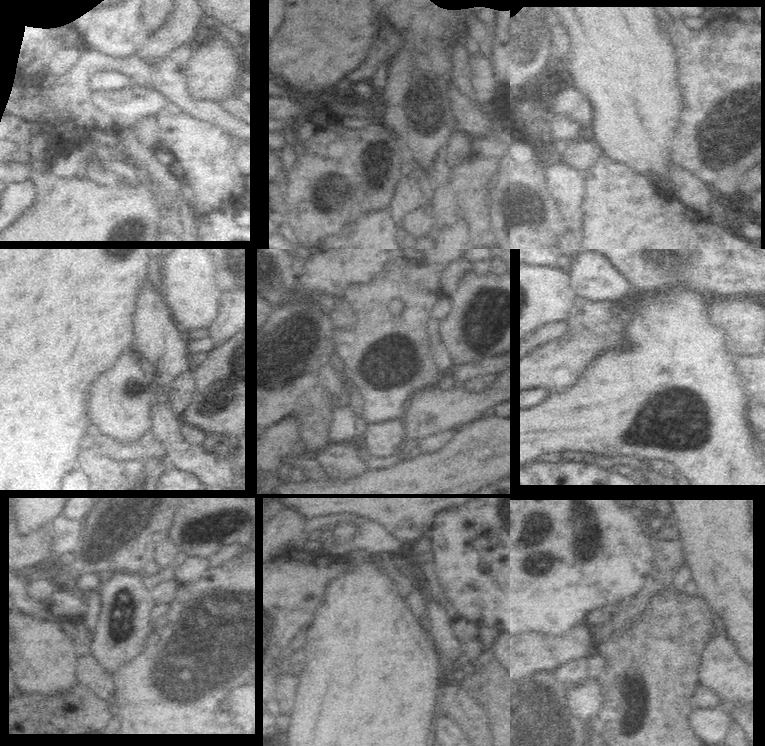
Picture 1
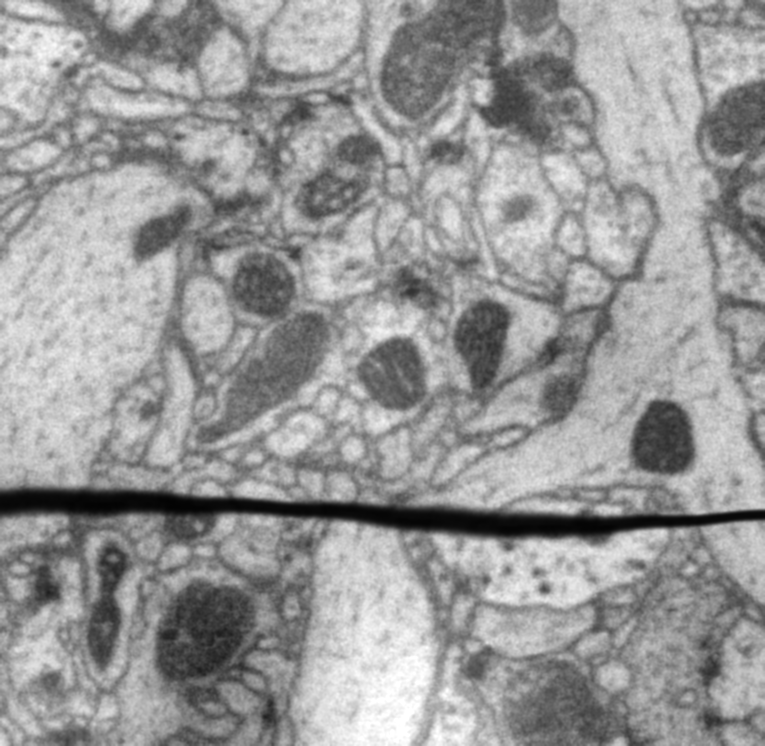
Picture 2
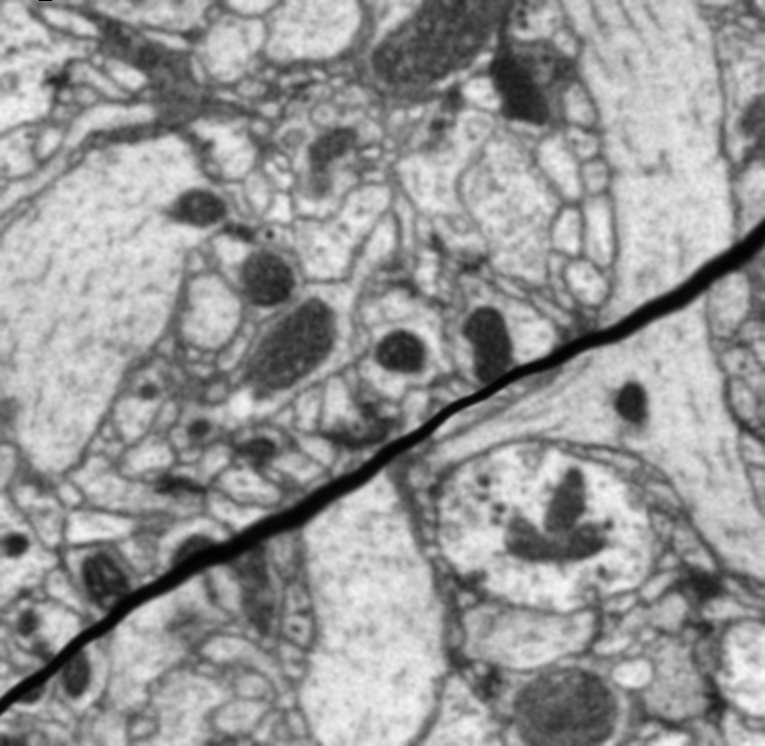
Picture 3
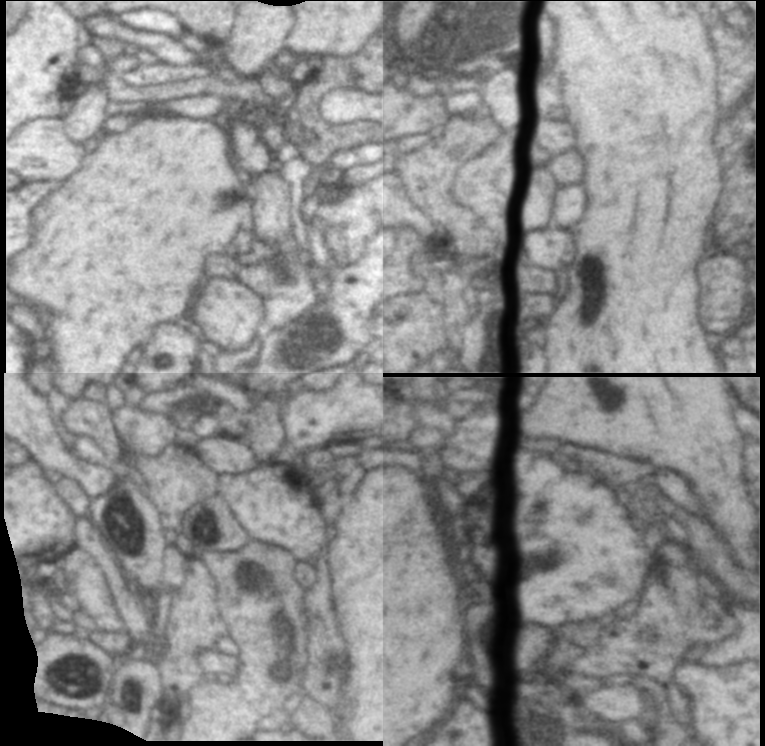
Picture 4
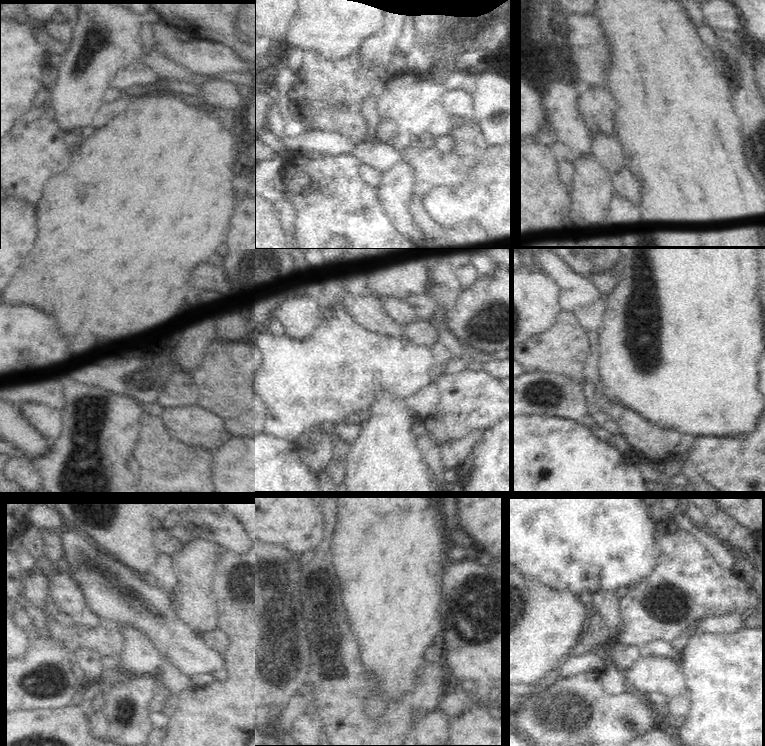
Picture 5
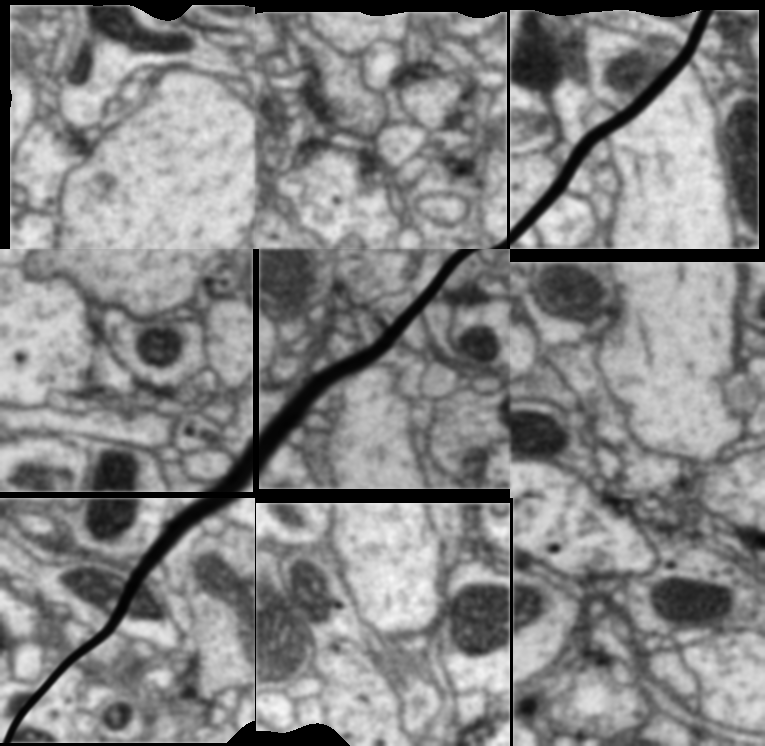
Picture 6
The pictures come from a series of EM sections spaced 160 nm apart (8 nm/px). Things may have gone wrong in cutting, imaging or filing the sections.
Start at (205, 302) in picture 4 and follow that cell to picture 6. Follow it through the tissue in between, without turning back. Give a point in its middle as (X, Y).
(238, 336)

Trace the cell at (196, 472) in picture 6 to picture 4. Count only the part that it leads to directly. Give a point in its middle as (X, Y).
(228, 456)

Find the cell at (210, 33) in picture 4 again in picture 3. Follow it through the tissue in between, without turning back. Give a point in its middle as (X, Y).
(160, 13)

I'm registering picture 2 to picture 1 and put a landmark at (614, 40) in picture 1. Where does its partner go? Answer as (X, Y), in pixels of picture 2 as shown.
(619, 39)

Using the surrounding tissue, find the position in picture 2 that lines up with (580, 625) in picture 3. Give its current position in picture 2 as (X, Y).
(577, 618)

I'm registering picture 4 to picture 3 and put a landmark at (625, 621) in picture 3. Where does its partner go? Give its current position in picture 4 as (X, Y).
(592, 653)

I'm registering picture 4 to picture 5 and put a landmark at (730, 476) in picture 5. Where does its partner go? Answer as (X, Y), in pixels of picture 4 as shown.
(711, 501)

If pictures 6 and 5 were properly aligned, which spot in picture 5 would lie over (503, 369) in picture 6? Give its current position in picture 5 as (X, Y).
(520, 352)

